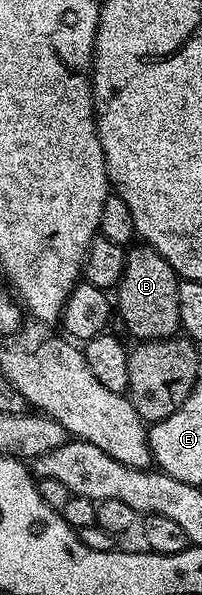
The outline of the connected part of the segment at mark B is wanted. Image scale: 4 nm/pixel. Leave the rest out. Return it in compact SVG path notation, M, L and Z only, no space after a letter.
M138 242L127 251L124 274L116 289L116 316L126 323L126 328L135 336L135 341L169 340L179 335L182 327L179 283L180 278L172 270L172 266L168 266L168 262L160 258L152 245Z

